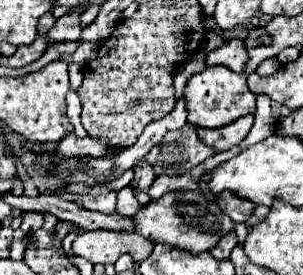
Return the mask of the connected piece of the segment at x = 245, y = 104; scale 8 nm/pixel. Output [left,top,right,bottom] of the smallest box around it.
[185,65,257,129]

